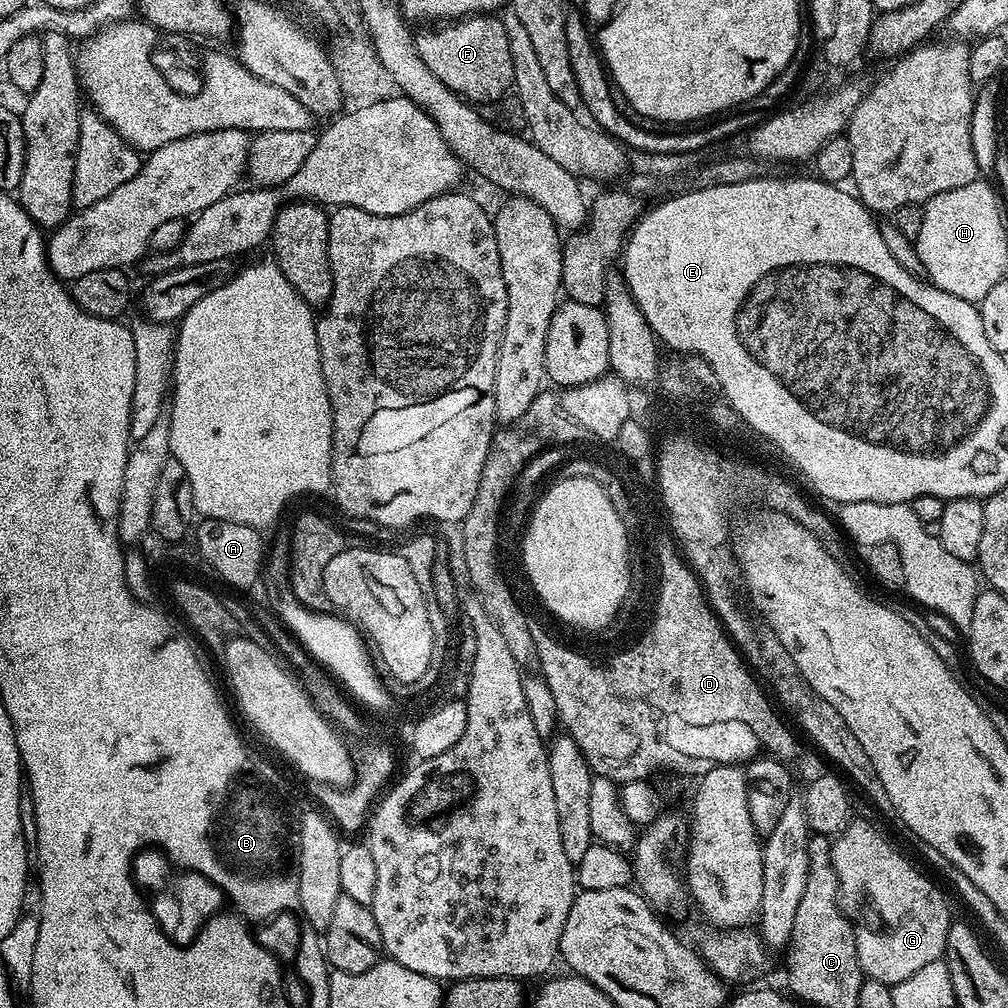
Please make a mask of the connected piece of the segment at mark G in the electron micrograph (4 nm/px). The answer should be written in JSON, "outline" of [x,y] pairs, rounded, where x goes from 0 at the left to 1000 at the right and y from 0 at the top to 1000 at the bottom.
{"outline":[[[853,812],[846,813],[839,823],[825,833],[825,858],[833,876],[833,902],[845,914],[846,922],[852,923],[849,949],[860,971],[884,977],[899,974],[903,966],[938,947],[942,910],[936,887],[867,818]]]}

